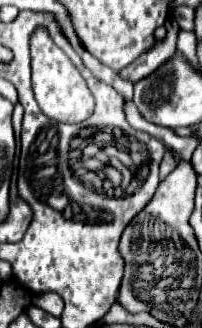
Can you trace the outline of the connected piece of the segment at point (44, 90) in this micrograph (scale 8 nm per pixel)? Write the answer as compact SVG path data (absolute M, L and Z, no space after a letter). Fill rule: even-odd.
M43 28L33 32L31 36L31 69L35 100L39 102L39 108L45 112L45 116L57 122L75 124L87 120L93 114L93 96L85 80L69 58L55 46L49 32L45 32Z

